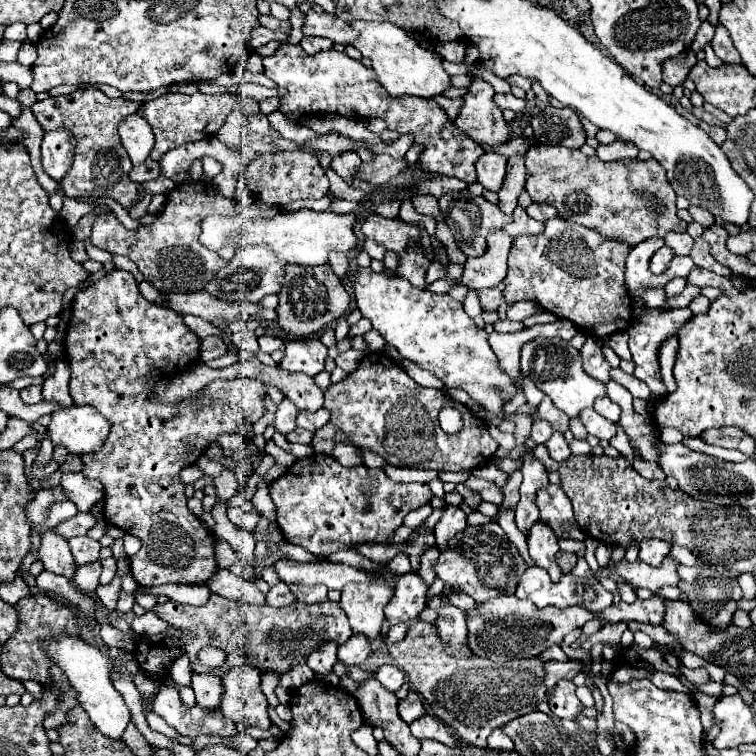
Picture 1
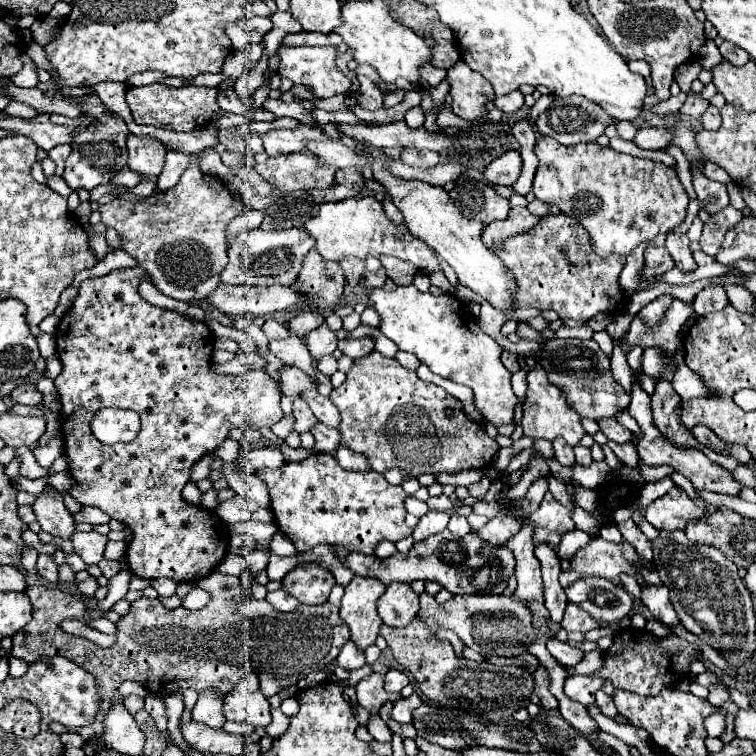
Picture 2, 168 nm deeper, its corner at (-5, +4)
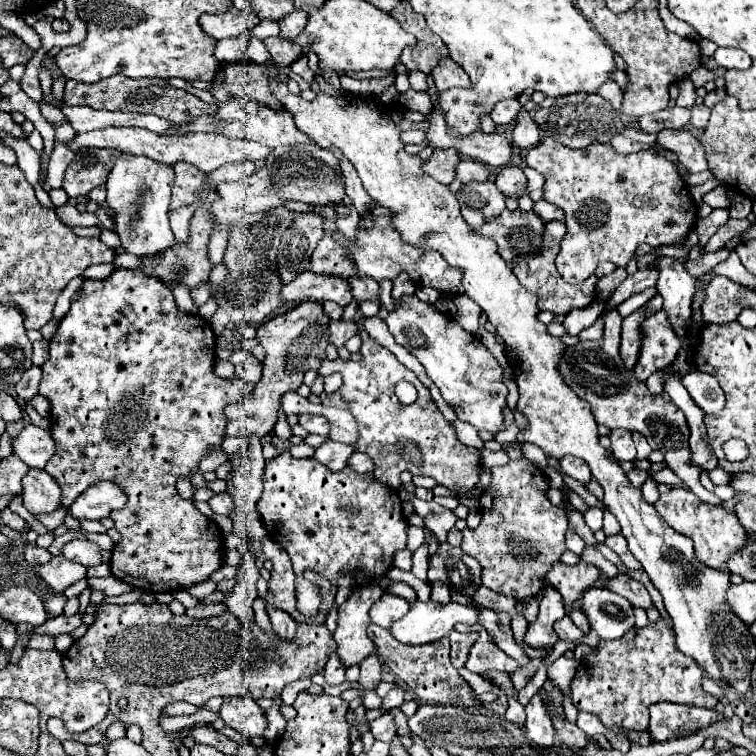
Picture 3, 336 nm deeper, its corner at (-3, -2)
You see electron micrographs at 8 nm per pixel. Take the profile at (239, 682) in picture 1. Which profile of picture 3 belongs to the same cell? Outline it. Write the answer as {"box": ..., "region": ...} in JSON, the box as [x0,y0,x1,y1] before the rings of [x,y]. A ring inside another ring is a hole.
{"box":[220,695,268,737],"region":[[[250,695],[226,699],[220,707],[220,717],[228,727],[236,729],[244,737],[262,737],[268,727],[264,711]]]}

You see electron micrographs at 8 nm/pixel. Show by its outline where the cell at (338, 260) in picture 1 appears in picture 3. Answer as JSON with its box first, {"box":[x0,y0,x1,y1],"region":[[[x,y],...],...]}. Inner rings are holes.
{"box":[352,277,380,303],"region":[[[352,277],[352,295],[358,301],[376,301],[380,303],[380,285],[370,277]]]}

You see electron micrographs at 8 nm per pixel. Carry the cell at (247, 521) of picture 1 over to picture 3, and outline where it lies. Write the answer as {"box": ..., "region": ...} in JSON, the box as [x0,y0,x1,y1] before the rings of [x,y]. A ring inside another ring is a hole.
{"box":[208,491,234,515],"region":[[[226,491],[216,493],[214,497],[210,497],[208,503],[210,503],[212,511],[214,513],[220,513],[220,515],[230,515],[230,511],[234,509],[234,501],[232,501],[232,497]]]}

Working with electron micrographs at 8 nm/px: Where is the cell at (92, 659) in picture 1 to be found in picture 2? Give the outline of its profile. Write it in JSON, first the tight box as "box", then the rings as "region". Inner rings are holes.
{"box":[102,701,144,755],"region":[[[122,701],[110,703],[110,709],[102,723],[104,723],[102,739],[106,741],[106,747],[124,755],[142,753],[144,733],[138,729],[134,717],[130,715],[130,711]]]}

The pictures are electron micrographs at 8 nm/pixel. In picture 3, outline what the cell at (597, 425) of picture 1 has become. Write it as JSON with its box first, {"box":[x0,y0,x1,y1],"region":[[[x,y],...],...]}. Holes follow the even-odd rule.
{"box":[610,429,636,461],"region":[[[614,429],[610,433],[610,439],[612,439],[612,453],[618,461],[632,461],[636,457],[632,433],[628,433],[624,429]]]}

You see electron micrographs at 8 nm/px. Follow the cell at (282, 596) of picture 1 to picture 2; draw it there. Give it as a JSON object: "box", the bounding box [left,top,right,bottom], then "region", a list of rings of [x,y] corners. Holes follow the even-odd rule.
{"box":[266,589,300,611],"region":[[[278,589],[278,591],[272,591],[272,593],[268,593],[266,595],[266,599],[270,601],[270,605],[276,609],[276,611],[294,611],[300,603],[298,603],[298,599],[294,597],[294,595],[290,595],[290,593],[286,593],[284,589]]]}

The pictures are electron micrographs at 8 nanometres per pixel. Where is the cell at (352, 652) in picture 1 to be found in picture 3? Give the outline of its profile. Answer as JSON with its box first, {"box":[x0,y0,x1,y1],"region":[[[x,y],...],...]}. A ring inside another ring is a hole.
{"box":[324,653,346,685],"region":[[[332,653],[326,661],[326,667],[324,667],[324,679],[328,685],[342,685],[344,683],[344,673],[346,673],[346,667],[340,665],[340,659],[336,657],[336,653]]]}

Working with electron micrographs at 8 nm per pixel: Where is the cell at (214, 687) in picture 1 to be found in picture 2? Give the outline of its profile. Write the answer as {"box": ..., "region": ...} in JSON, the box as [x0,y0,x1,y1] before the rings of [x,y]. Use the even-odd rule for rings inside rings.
{"box":[192,689,226,729],"region":[[[216,689],[202,691],[192,709],[192,717],[204,725],[220,729],[226,723],[222,715],[222,703],[224,703],[224,695],[220,695]]]}

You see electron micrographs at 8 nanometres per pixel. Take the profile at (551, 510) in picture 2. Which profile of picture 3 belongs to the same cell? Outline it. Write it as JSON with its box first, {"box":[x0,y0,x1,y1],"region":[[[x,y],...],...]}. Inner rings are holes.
{"box":[462,457,568,601],"region":[[[520,457],[518,461],[508,461],[504,467],[492,467],[492,483],[484,489],[484,493],[478,499],[482,509],[482,521],[476,529],[462,531],[464,533],[462,551],[472,555],[482,565],[482,573],[480,573],[482,585],[506,597],[514,597],[516,601],[538,595],[546,573],[566,551],[564,533],[568,529],[568,517],[564,509],[554,507],[548,501],[546,489],[548,489],[548,479],[526,457]]]}

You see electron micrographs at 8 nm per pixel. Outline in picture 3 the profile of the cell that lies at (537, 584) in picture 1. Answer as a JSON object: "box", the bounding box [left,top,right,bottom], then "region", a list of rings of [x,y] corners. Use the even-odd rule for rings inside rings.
{"box":[582,587,634,645],"region":[[[606,587],[586,589],[582,595],[582,611],[590,623],[590,633],[582,639],[586,645],[594,645],[600,639],[622,637],[634,627],[630,601]]]}

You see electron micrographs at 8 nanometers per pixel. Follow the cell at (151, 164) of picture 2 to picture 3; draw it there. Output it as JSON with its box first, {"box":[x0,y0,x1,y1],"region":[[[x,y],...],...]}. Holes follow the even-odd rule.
{"box":[106,153,174,257],"region":[[[122,153],[106,181],[108,207],[116,213],[116,233],[126,253],[136,257],[156,257],[174,245],[174,235],[168,225],[170,189],[174,185],[172,165],[158,163],[148,157]]]}

